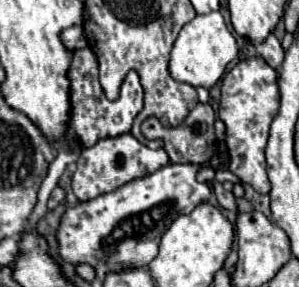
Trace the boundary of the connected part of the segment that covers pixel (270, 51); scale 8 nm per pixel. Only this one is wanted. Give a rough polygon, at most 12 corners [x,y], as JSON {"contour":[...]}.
{"contour":[[273,33],[255,45],[257,53],[271,65],[283,61],[281,43]]}

